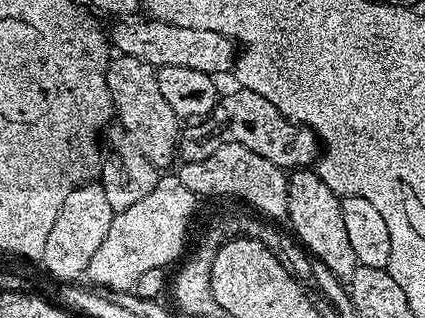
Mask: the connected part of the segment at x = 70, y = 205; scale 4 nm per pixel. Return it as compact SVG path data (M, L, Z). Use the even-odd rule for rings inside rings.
M98 183L79 185L62 203L58 211L58 219L54 219L54 227L50 227L50 235L46 235L46 247L42 258L42 266L60 283L76 283L87 274L90 259L94 259L94 251L102 247L102 239L106 239L106 231L110 231L112 208L106 200L106 191Z

